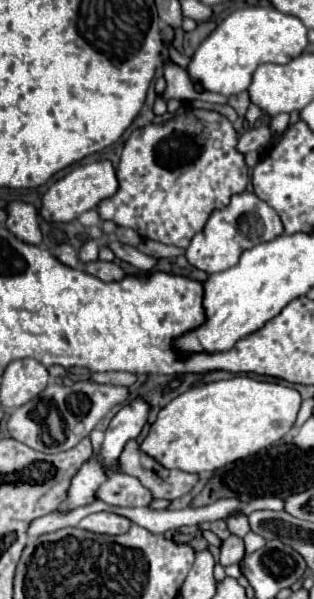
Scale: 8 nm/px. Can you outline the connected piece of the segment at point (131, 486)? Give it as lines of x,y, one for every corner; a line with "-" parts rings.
111,472
111,476
107,476
99,486
99,492
95,492
95,498
119,508
149,506
153,500
149,488
143,488
135,476
127,476
123,472

